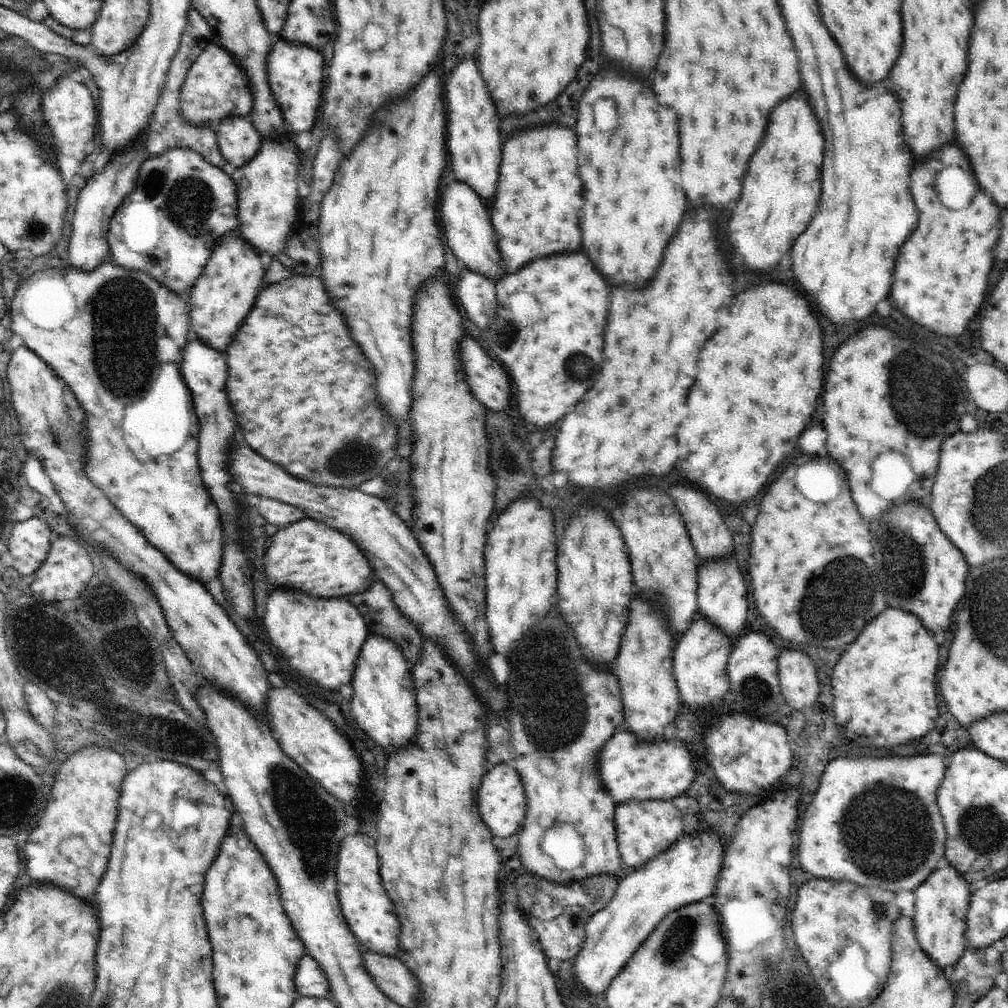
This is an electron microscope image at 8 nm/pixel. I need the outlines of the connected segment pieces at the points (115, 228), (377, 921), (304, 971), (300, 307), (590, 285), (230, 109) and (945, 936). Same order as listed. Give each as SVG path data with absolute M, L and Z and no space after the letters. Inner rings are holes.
M174 147L164 154L148 157L140 167L134 190L123 200L109 224L109 260L119 267L150 274L162 286L186 299L219 240L239 227L238 205L235 182L196 151Z
M360 832L346 835L340 845L336 874L342 912L360 946L370 952L378 952L380 955L396 956L400 946L400 938L398 938L400 922L398 922L394 904L390 902L382 886L376 840L362 836Z
M310 955L304 956L296 970L296 988L302 996L332 999L329 982L325 972L320 970L318 962Z
M291 276L285 278L280 284L272 283L268 288L264 287L257 296L255 305L250 316L244 319L244 326L238 330L232 346L228 348L228 382L226 382L226 392L230 398L230 406L238 416L238 426L244 434L244 440L248 446L252 446L254 452L258 452L260 456L274 460L287 470L288 474L299 478L303 481L311 482L315 485L322 486L348 486L348 488L358 488L360 484L376 478L378 474L382 474L382 470L386 468L386 464L396 456L396 426L394 422L390 422L386 410L382 410L382 406L378 406L378 396L374 394L374 366L370 366L370 360L362 354L360 346L352 340L350 336L350 328L346 326L346 320L342 318L340 310L334 310L334 304L330 302L330 294L326 292L326 286L320 278L314 276Z
M578 250L578 254L552 254L548 258L538 258L530 264L526 264L522 270L517 270L514 274L506 274L499 281L495 282L497 294L498 314L522 314L522 316L496 316L494 324L490 326L490 330L486 332L486 344L488 344L488 354L494 358L500 358L500 364L504 366L504 370L508 370L510 378L512 378L512 388L514 388L514 396L516 402L520 404L520 416L528 423L534 424L532 429L550 429L551 426L560 418L564 418L572 406L578 404L578 400L594 386L596 376L602 370L602 350L604 350L604 328L606 328L606 320L608 320L608 308L610 308L610 292L612 288L608 286L606 278L602 278L602 274L598 274L598 270L594 270L594 264L590 262L588 254Z
M211 42L188 69L180 89L180 106L181 117L193 127L215 129L227 116L249 117L253 107L249 78L225 48Z
M942 862L913 893L916 896L913 921L918 944L940 969L944 970L946 966L954 968L968 945L965 930L971 893L967 878L950 864Z

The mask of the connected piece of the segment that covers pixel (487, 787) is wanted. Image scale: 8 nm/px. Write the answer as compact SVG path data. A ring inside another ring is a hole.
M507 763L494 766L482 778L480 792L478 792L478 806L480 806L482 820L492 830L494 836L506 838L506 836L512 836L514 832L518 834L524 824L525 814L527 813L525 784L522 782L520 773Z

